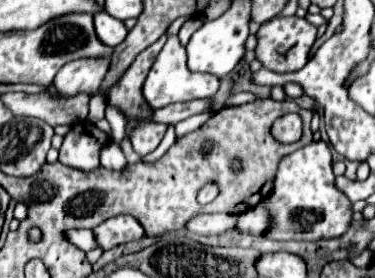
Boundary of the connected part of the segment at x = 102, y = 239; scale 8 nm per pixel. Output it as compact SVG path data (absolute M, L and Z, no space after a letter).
M132 216L110 218L100 226L92 228L92 232L96 232L96 240L102 250L114 248L118 244L126 244L130 240L138 240L144 236L144 228L140 228L140 224L132 220Z

